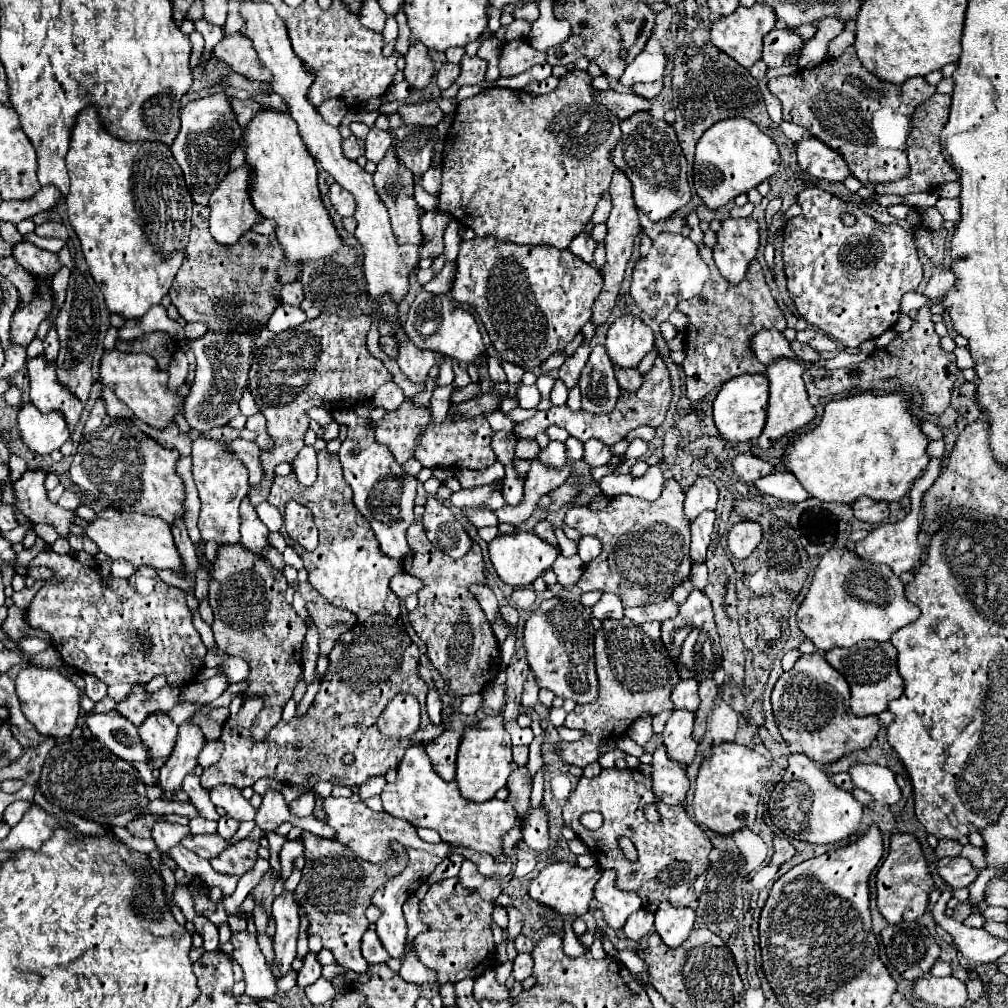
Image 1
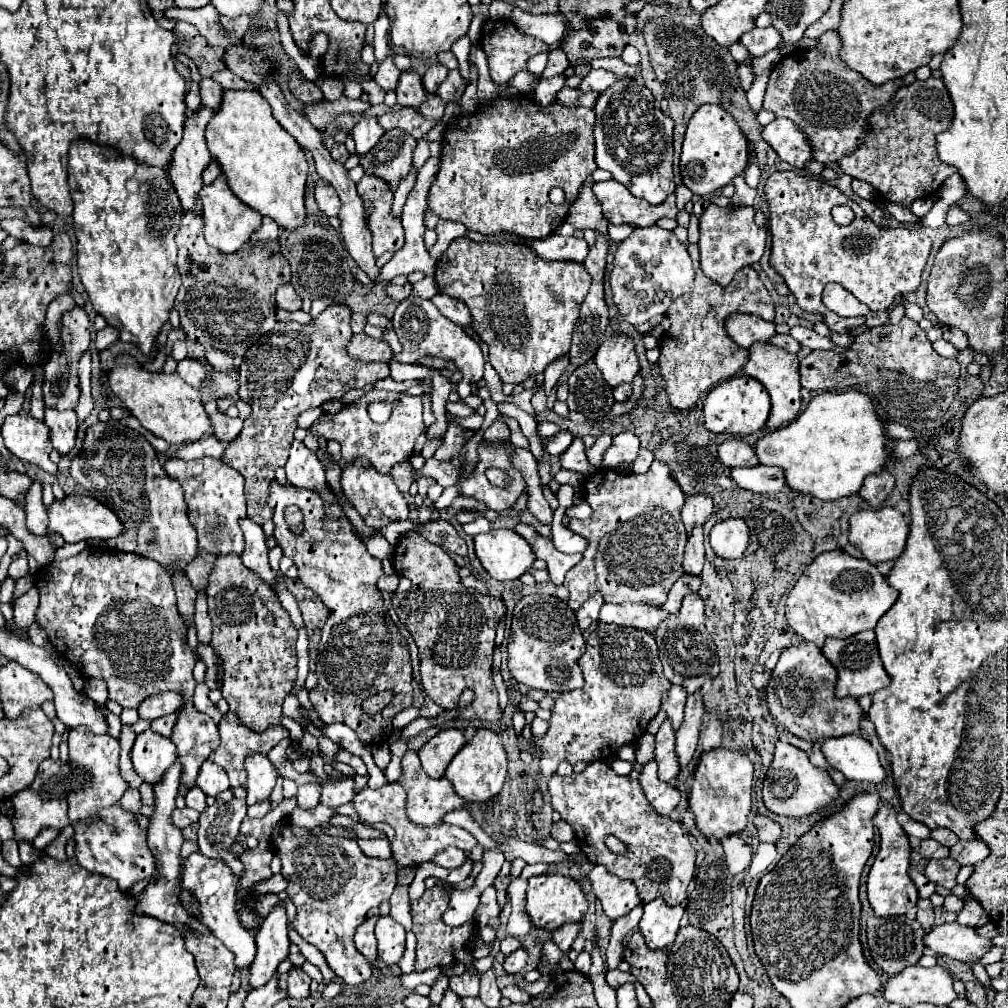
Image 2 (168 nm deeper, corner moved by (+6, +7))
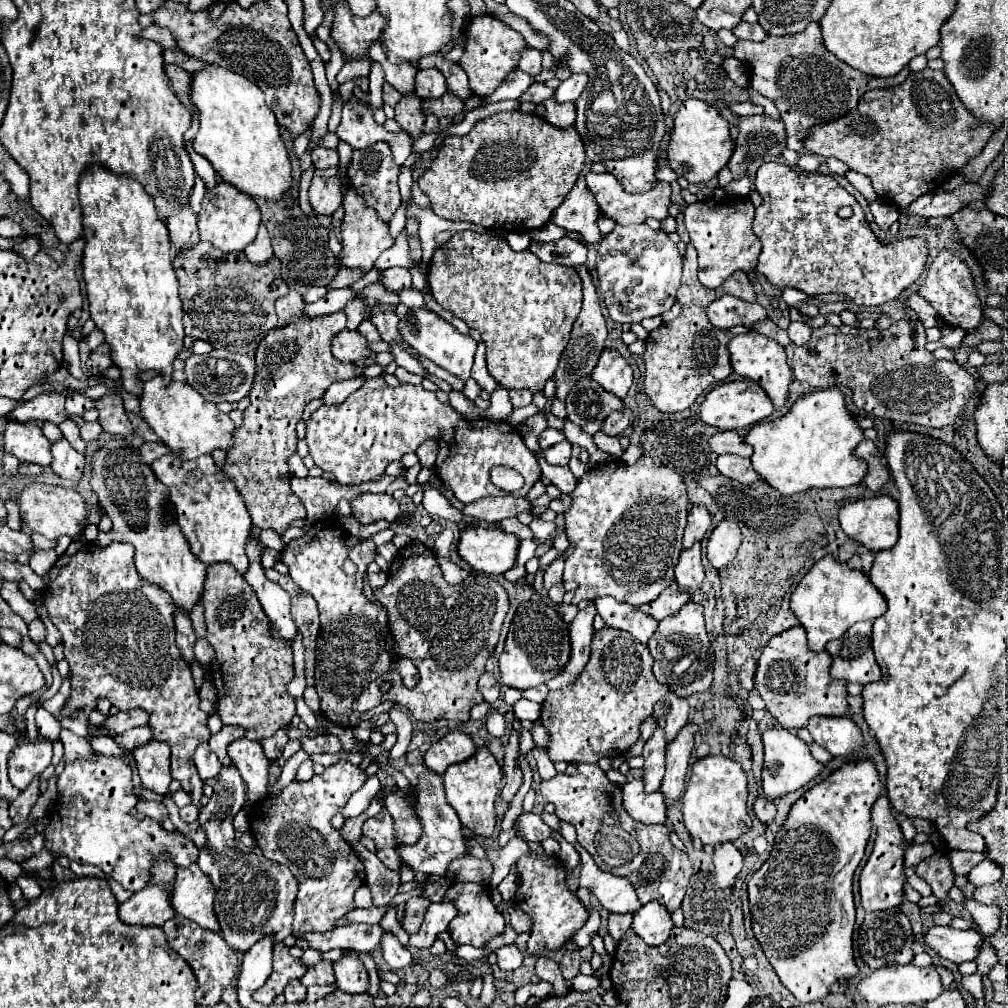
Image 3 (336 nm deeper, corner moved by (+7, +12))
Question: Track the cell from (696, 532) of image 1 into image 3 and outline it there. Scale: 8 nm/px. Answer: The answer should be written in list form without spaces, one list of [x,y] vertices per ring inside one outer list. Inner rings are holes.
[[[700,543],[692,545],[692,549],[682,551],[680,561],[676,565],[676,583],[680,589],[694,593],[704,581],[704,567],[700,557]]]

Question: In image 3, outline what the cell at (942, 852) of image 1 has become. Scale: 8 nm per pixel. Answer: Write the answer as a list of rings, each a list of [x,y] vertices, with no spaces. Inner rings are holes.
[[[922,843],[922,845],[912,845],[912,847],[908,847],[908,849],[906,849],[906,855],[904,855],[906,867],[918,865],[922,859],[930,857],[932,853],[936,853],[936,849],[934,849],[932,843]]]

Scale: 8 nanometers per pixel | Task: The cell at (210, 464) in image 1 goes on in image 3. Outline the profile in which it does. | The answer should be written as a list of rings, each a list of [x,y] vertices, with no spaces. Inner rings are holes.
[[[164,455],[152,463],[152,469],[156,477],[170,489],[170,499],[174,503],[178,523],[192,547],[192,553],[204,565],[228,561],[238,569],[238,573],[244,575],[248,569],[244,545],[252,527],[250,513],[240,493],[236,493],[236,485],[224,477],[212,455],[204,455],[192,461],[180,461],[180,457]]]

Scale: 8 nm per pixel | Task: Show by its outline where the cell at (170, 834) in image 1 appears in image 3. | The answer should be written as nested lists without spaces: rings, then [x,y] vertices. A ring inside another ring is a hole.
[[[156,857],[156,865],[152,865],[152,881],[136,891],[128,901],[120,903],[120,919],[128,925],[162,927],[168,919],[176,917],[170,903],[174,881],[176,865],[172,865],[168,857]]]

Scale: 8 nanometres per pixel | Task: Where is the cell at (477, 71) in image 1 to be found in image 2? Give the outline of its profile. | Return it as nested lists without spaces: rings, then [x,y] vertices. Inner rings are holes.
[[[451,70],[447,80],[437,88],[437,96],[443,98],[443,102],[459,102],[465,92],[465,82],[459,74],[459,70]]]

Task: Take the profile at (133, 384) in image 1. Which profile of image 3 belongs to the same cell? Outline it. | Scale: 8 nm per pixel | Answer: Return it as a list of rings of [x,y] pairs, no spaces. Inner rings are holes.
[[[154,377],[142,387],[140,395],[140,417],[150,425],[150,429],[166,443],[178,457],[196,459],[214,449],[228,449],[232,445],[234,423],[228,415],[220,413],[214,403],[206,401],[184,381],[166,383],[164,377]]]

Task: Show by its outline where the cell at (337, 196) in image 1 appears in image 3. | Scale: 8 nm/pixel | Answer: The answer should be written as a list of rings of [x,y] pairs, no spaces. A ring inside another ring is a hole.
[[[314,175],[310,185],[310,203],[322,215],[332,215],[342,205],[342,179]]]

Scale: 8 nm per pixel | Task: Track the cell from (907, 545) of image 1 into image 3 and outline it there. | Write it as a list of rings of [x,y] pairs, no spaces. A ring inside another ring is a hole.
[[[888,495],[852,501],[840,509],[838,517],[844,533],[874,553],[898,541],[898,503]]]

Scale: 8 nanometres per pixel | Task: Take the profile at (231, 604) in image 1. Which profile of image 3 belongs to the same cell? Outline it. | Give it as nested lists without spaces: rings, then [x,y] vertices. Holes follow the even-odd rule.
[[[216,563],[208,567],[206,585],[204,585],[204,619],[206,619],[206,639],[216,651],[214,661],[210,663],[210,677],[218,689],[218,715],[224,725],[242,725],[246,729],[246,737],[252,741],[260,741],[272,737],[284,725],[290,725],[296,715],[294,697],[286,691],[286,685],[294,677],[292,663],[292,645],[282,637],[272,635],[270,621],[250,585],[232,569],[228,563]]]

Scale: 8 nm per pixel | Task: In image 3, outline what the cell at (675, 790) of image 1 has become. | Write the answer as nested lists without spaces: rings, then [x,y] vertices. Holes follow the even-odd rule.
[[[642,777],[628,781],[622,787],[622,803],[628,815],[640,823],[666,823],[666,801],[660,791],[646,793]]]

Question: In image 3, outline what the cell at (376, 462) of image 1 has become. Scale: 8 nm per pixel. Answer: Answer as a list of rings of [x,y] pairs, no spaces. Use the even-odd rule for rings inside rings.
[[[362,493],[350,501],[350,507],[352,507],[352,515],[364,525],[374,523],[378,519],[392,523],[400,515],[400,505],[392,495]]]

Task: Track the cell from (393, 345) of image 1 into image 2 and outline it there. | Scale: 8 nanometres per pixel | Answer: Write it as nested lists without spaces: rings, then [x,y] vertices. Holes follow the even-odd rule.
[[[365,332],[353,334],[351,342],[347,344],[347,354],[351,358],[363,360],[363,362],[389,362],[391,360],[391,348],[385,340],[373,340]]]

